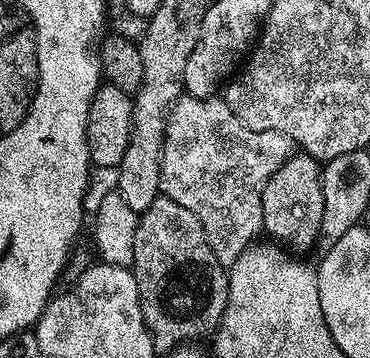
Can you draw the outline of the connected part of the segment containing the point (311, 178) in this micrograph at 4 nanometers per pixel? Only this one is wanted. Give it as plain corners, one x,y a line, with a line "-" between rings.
302,151
292,155
265,185
261,207
263,229
271,236
268,238
286,247
292,254
303,255
299,253
309,252
311,244
319,241
321,219
325,211
320,162

